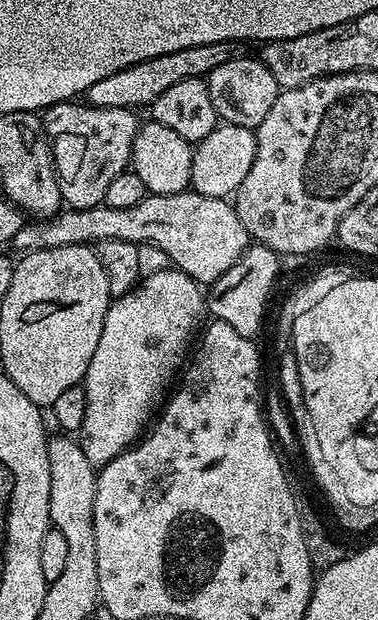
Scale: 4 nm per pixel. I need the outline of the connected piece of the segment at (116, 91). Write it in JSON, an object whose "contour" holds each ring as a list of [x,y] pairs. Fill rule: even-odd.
{"contour":[[[221,40],[208,42],[204,46],[188,46],[184,50],[176,50],[172,54],[160,54],[156,58],[148,58],[139,64],[128,66],[116,74],[108,74],[108,78],[100,78],[84,94],[85,103],[92,108],[129,108],[137,109],[137,104],[149,106],[153,104],[168,86],[176,86],[176,82],[184,82],[184,78],[209,76],[216,66],[224,66],[224,62],[239,59],[244,48],[241,40]]]}

